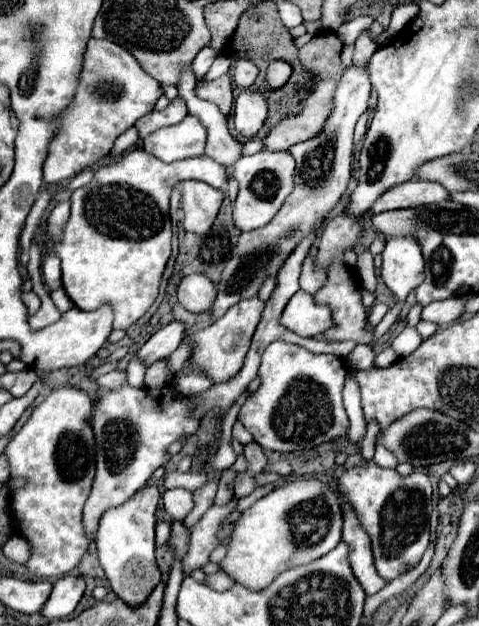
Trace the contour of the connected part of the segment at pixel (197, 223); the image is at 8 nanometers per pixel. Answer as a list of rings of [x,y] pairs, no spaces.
[[[182,181],[182,209],[184,209],[184,229],[204,235],[222,205],[224,193],[202,181]]]

